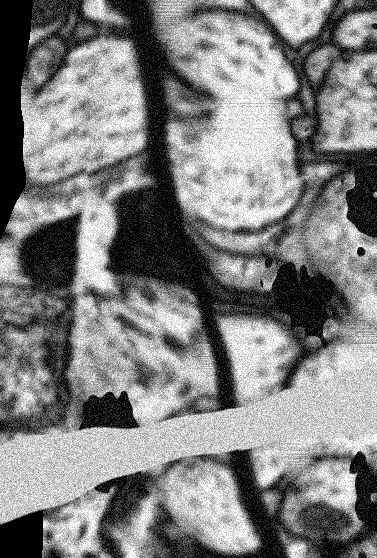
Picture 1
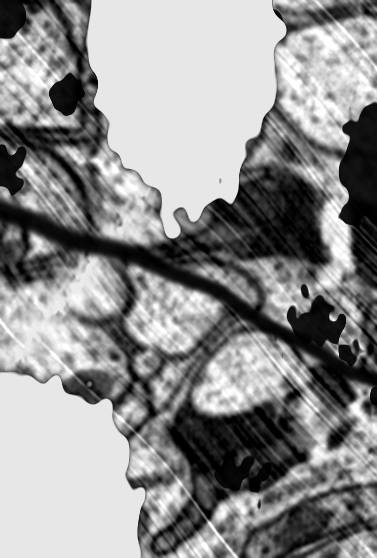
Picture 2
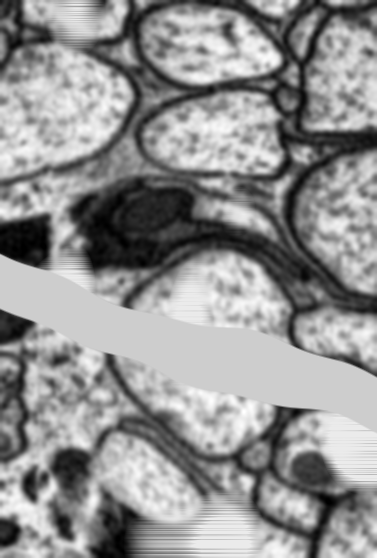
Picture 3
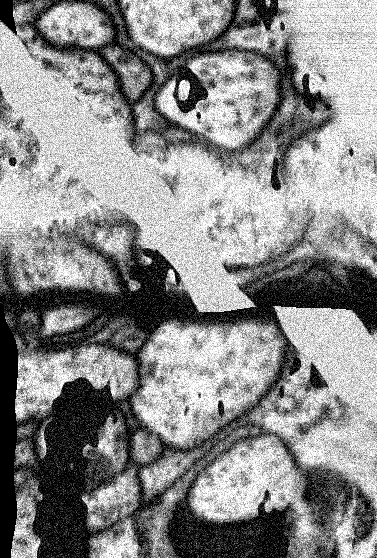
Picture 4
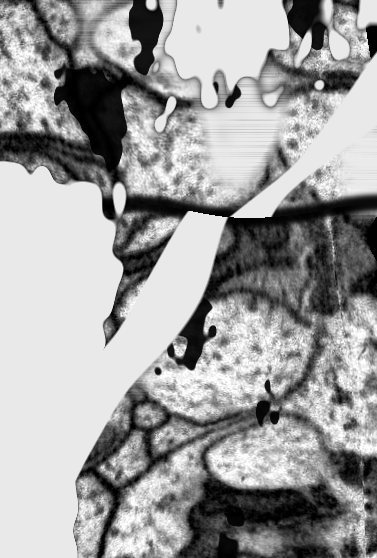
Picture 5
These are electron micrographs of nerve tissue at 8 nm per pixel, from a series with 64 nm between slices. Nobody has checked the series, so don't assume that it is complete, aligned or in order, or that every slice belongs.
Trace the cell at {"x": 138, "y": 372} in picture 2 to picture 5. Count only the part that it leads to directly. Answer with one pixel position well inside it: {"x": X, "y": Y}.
{"x": 147, "y": 415}

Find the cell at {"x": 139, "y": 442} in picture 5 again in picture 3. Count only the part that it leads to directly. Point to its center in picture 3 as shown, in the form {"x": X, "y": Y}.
{"x": 305, "y": 513}

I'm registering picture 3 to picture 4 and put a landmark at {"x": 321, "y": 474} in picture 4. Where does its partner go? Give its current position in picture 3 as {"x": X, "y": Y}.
{"x": 68, "y": 454}

